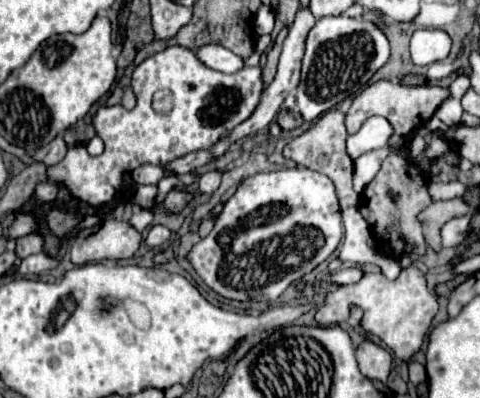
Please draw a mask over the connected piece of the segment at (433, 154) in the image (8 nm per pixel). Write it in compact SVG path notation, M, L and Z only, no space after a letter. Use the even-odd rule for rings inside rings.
M435 132L435 134L433 134L433 144L431 144L431 148L427 148L427 152L425 152L425 154L427 154L429 158L437 158L437 156L439 156L439 154L443 154L447 148L449 148L447 140L445 140L439 132Z

